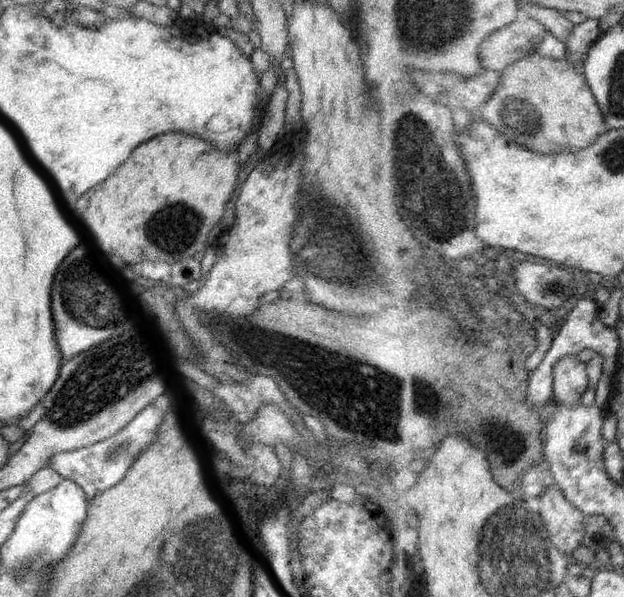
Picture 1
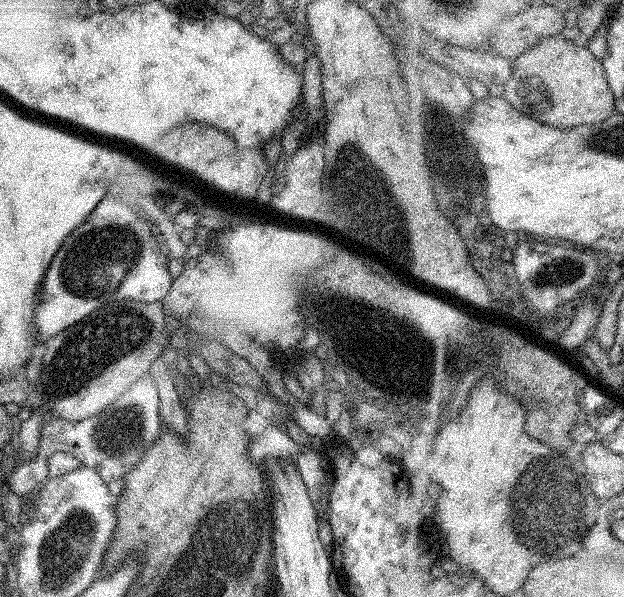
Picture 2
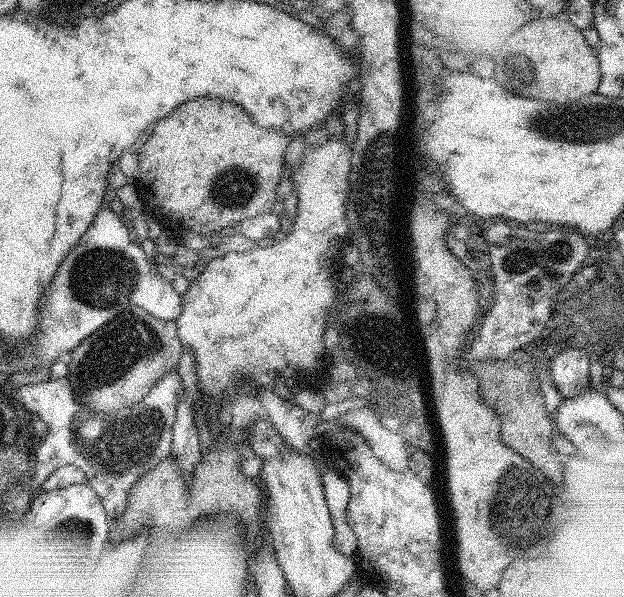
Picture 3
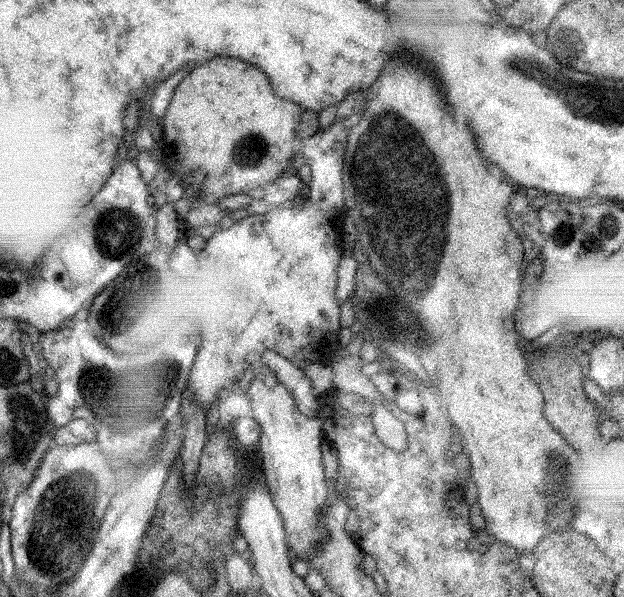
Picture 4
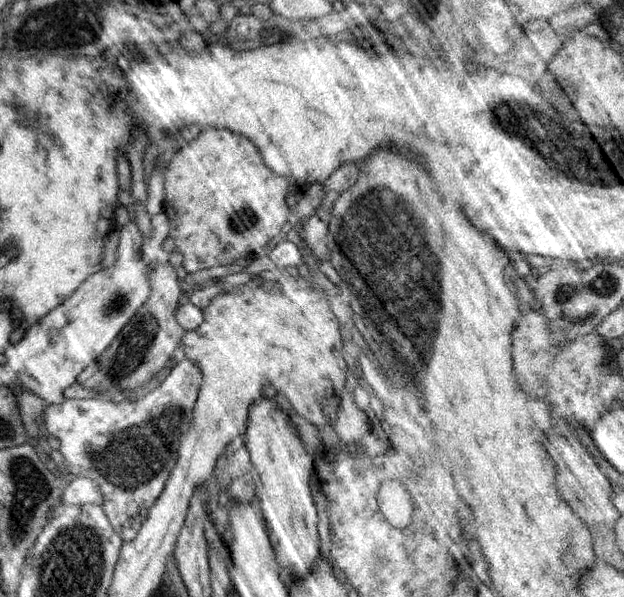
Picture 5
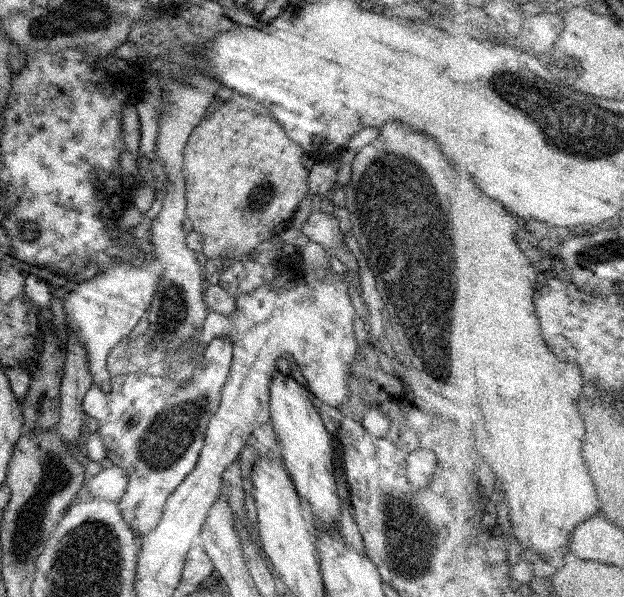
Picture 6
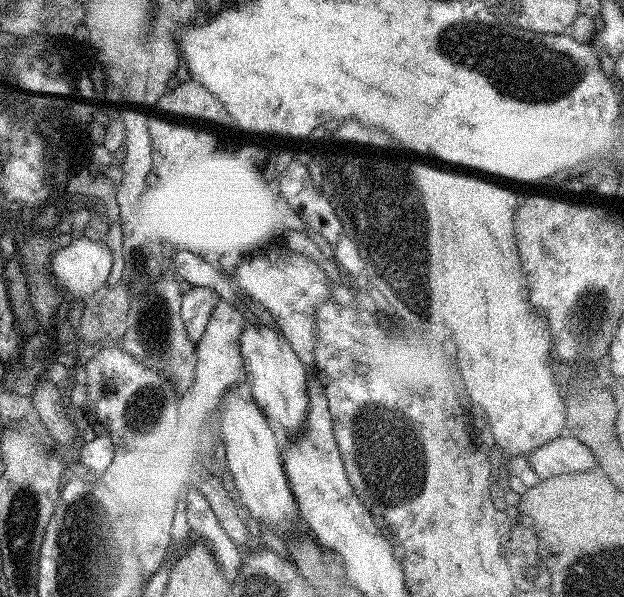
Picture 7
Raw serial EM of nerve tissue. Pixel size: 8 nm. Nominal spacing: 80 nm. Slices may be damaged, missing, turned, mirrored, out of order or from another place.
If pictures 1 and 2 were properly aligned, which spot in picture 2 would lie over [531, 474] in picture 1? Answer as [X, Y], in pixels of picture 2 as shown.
[567, 425]

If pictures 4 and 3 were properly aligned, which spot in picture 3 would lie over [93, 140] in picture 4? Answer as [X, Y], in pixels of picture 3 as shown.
[69, 187]

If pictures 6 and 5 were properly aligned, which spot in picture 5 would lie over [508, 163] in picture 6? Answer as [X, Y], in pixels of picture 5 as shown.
[501, 195]

